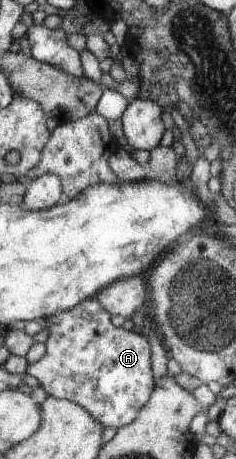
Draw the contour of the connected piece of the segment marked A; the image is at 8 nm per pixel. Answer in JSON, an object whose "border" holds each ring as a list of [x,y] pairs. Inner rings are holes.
{"border":[[[94,296],[84,299],[71,309],[55,312],[46,317],[45,328],[48,339],[45,341],[46,352],[40,360],[28,364],[25,374],[34,376],[46,390],[49,397],[66,399],[85,408],[103,428],[122,428],[130,424],[140,409],[148,402],[156,384],[151,367],[151,346],[147,336],[116,327],[110,321],[111,314],[104,310]]]}

